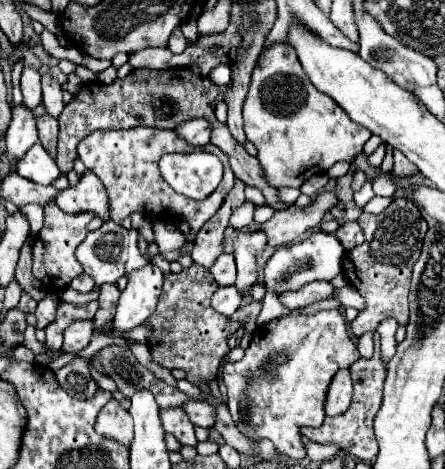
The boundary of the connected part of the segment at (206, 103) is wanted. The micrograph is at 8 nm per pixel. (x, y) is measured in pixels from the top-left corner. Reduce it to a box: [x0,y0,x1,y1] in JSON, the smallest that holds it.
[57,68,287,210]

